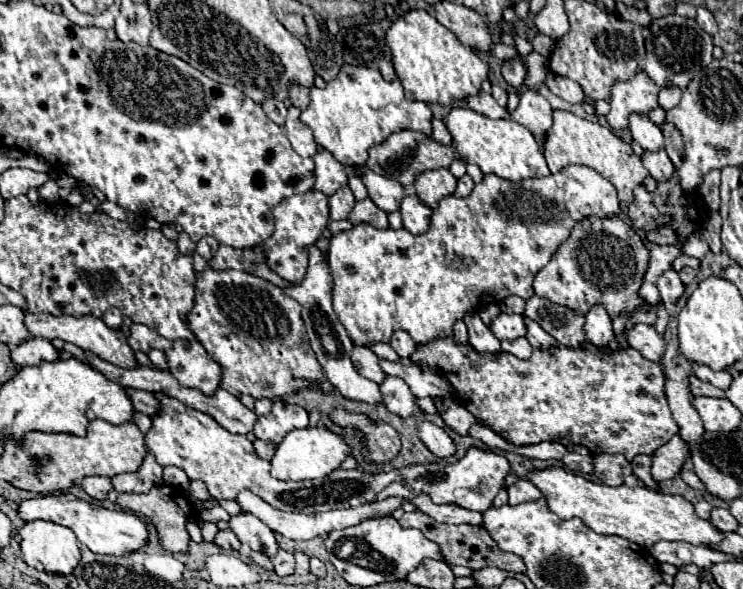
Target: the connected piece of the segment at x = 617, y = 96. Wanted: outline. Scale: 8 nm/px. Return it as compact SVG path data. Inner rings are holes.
M637 70L633 78L625 82L615 82L611 88L611 110L605 116L609 126L619 130L627 128L627 116L633 112L647 114L657 108L657 94L661 86L655 84L645 70Z

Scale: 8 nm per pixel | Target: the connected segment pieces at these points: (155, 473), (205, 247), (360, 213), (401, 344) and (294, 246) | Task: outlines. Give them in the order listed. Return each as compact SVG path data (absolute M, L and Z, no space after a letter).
M149 452L137 472L113 476L113 488L119 492L149 492L153 486L163 484L163 468L157 464L155 456Z
M203 236L203 238L197 242L195 252L201 254L205 260L211 260L211 256L213 256L213 252L215 252L215 246L217 246L217 244L215 244L209 236Z
M365 198L365 200L357 202L357 204L353 206L353 212L351 212L349 220L351 220L353 224L365 222L365 224L371 224L371 226L375 226L375 228L387 228L387 226L389 226L389 224L387 224L387 214L385 214L383 210L379 210L379 208L373 204L371 198Z
M395 330L389 344L393 346L393 350L395 350L401 358L409 358L411 352L413 352L413 348L415 348L413 338L411 338L407 332L403 332L403 330Z
M309 190L305 194L295 194L277 204L273 208L275 216L275 232L269 240L263 242L267 266L277 272L287 282L297 282L307 272L307 246L315 244L321 232L327 228L329 222L329 204L327 196L317 190Z

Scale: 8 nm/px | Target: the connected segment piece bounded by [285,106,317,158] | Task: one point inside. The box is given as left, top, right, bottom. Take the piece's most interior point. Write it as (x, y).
(300, 134)

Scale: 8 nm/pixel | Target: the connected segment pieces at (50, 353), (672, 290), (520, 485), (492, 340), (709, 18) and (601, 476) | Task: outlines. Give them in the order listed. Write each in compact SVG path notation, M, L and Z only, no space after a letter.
M29 338L25 344L11 350L11 358L17 366L37 366L41 362L59 360L59 350L45 338Z
M665 270L665 272L659 276L659 280L657 280L657 288L659 288L661 300L663 300L665 304L675 304L675 302L681 298L683 290L685 290L685 286L683 286L683 282L679 280L679 274L677 274L675 270Z
M517 480L515 484L511 484L507 488L509 492L509 504L515 506L515 504L521 504L521 502L533 502L533 500L539 500L543 494L541 490L531 482L531 480Z
M475 310L467 312L463 322L467 324L467 330L469 330L469 344L479 350L479 352L491 352L491 354L497 354L501 352L501 344L499 340L493 336L493 332L483 324L483 320L479 318L479 314Z
M697 8L697 24L705 30L705 32L709 32L711 36L717 32L717 22L715 22L715 18L713 18L713 14L707 10L707 8Z
M601 454L593 456L595 460L595 478L607 486L621 486L623 480L631 474L631 464L621 454Z

